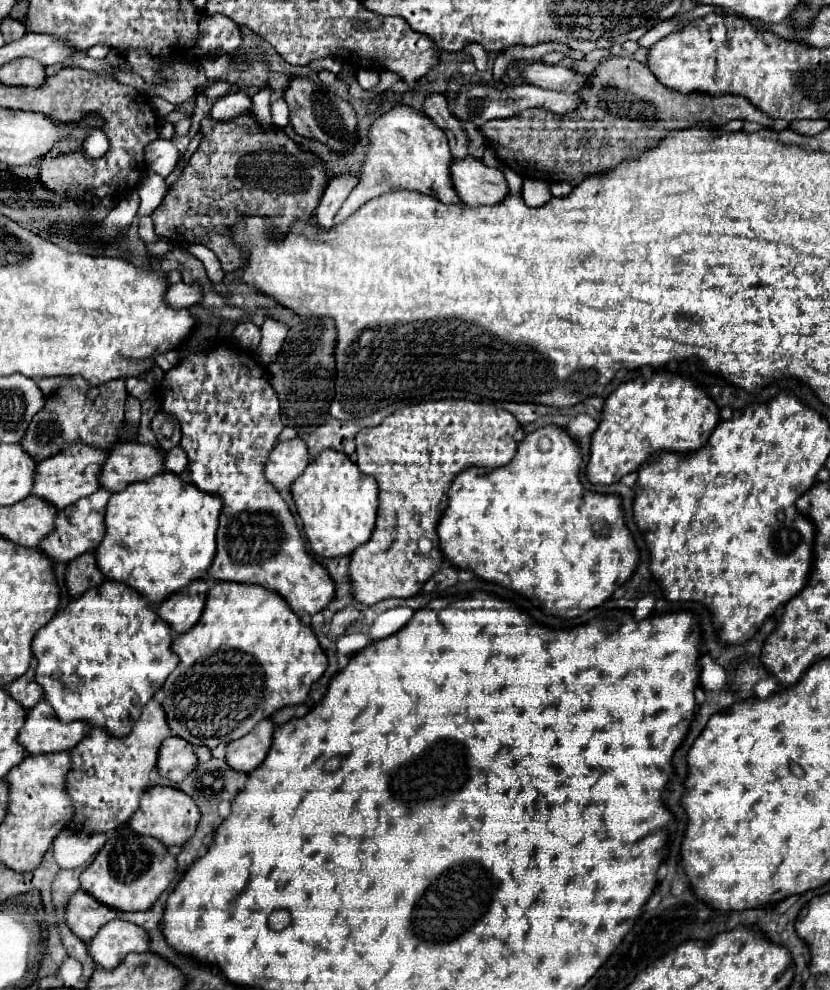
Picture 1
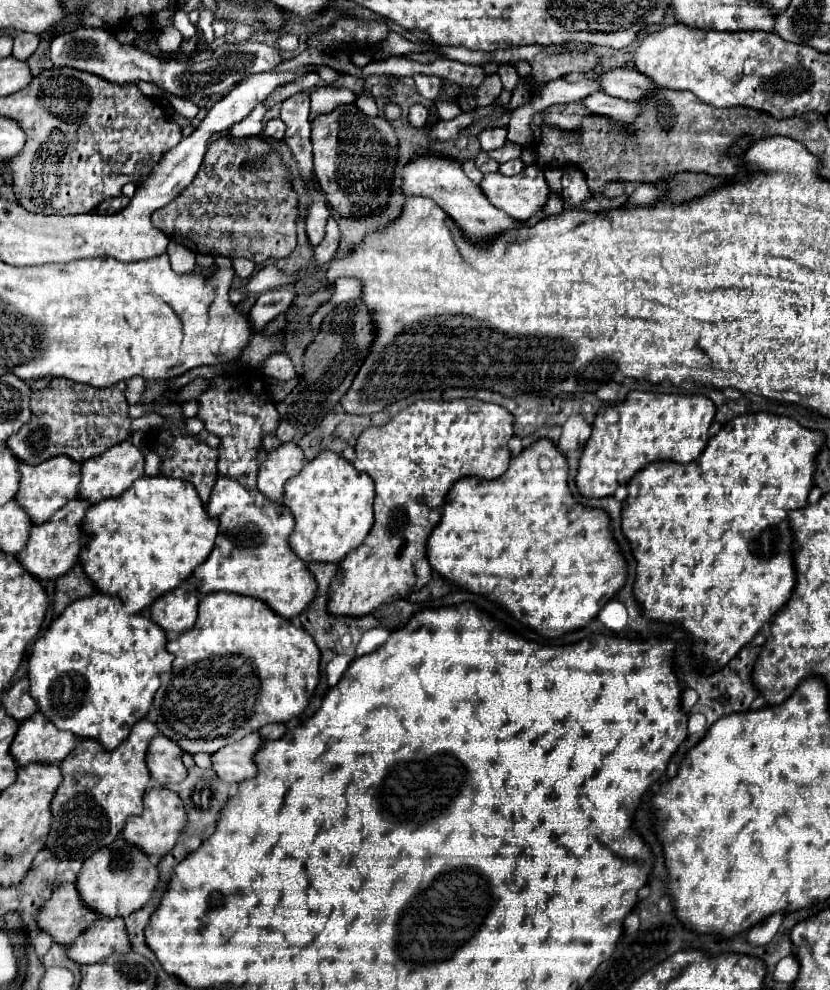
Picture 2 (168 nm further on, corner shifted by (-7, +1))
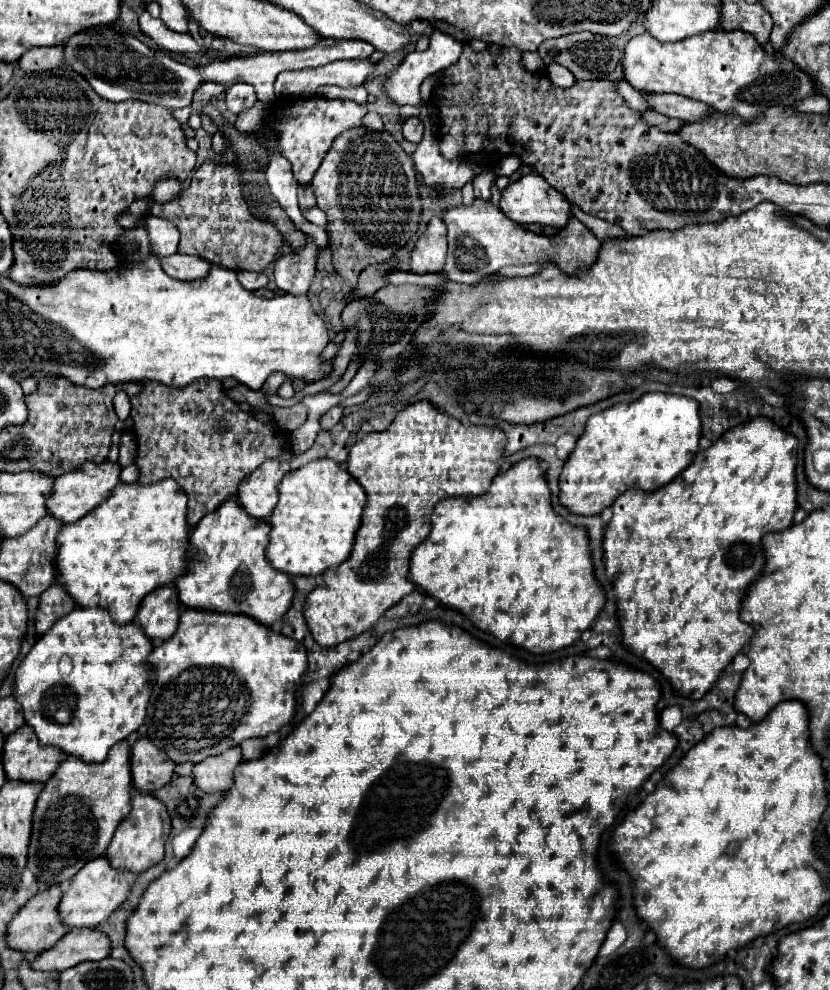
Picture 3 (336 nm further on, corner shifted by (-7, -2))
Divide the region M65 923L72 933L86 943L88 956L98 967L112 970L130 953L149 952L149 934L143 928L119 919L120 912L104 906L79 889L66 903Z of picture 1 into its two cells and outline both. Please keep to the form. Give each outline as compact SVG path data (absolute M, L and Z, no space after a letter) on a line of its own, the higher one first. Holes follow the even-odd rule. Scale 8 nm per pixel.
M81 889L70 896L65 911L66 925L84 943L92 941L101 926L120 915L119 911L104 906Z
M114 918L86 943L87 954L98 967L112 970L130 953L149 952L148 935L137 924Z

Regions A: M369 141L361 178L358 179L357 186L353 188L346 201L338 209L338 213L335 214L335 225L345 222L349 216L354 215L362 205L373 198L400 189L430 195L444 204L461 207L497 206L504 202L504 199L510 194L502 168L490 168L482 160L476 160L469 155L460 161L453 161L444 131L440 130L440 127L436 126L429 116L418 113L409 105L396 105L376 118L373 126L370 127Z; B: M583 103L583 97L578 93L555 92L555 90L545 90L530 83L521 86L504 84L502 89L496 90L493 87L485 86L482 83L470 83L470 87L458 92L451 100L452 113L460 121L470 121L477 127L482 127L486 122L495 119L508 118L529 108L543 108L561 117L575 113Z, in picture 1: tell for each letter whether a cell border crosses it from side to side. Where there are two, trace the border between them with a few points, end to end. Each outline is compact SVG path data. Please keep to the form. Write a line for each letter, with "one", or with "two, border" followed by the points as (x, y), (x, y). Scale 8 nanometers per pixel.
A: two, border (453, 161), (450, 165), (452, 185), (459, 199), (466, 206)
B: one

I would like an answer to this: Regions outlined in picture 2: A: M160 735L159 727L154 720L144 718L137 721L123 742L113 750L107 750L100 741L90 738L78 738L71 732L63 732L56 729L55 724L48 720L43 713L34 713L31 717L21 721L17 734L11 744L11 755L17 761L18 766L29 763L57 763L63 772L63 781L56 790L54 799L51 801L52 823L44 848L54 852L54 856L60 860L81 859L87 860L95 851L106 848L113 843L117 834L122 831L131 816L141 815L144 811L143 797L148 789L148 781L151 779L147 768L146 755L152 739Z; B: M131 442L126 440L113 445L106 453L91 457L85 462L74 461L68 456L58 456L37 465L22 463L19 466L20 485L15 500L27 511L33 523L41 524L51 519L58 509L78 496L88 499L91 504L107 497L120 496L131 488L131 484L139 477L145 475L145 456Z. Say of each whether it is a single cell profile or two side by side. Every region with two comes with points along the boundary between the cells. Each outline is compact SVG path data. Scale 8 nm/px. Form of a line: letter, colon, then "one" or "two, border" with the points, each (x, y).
A: two, border (79, 739), (60, 761), (60, 764)
B: two, border (82, 462), (79, 468), (78, 495)

